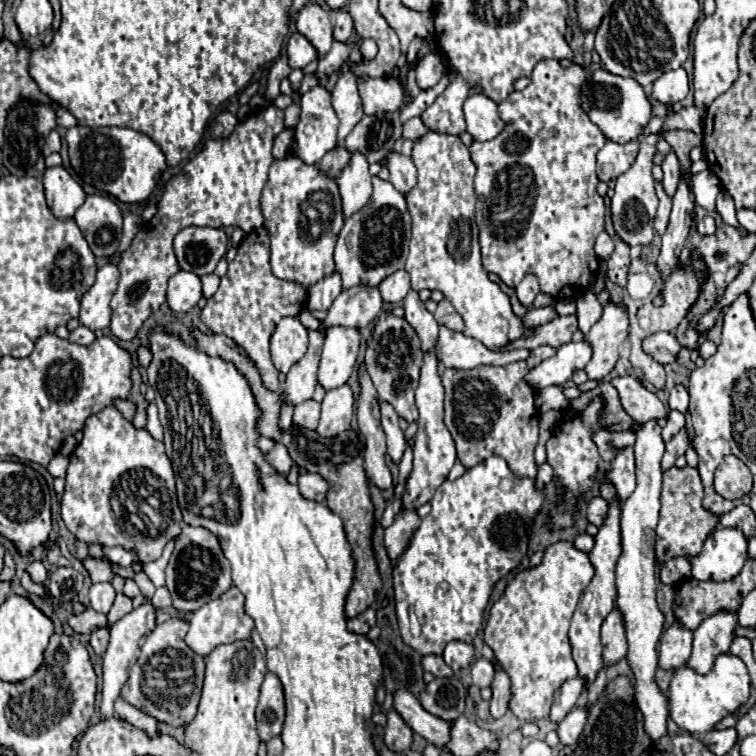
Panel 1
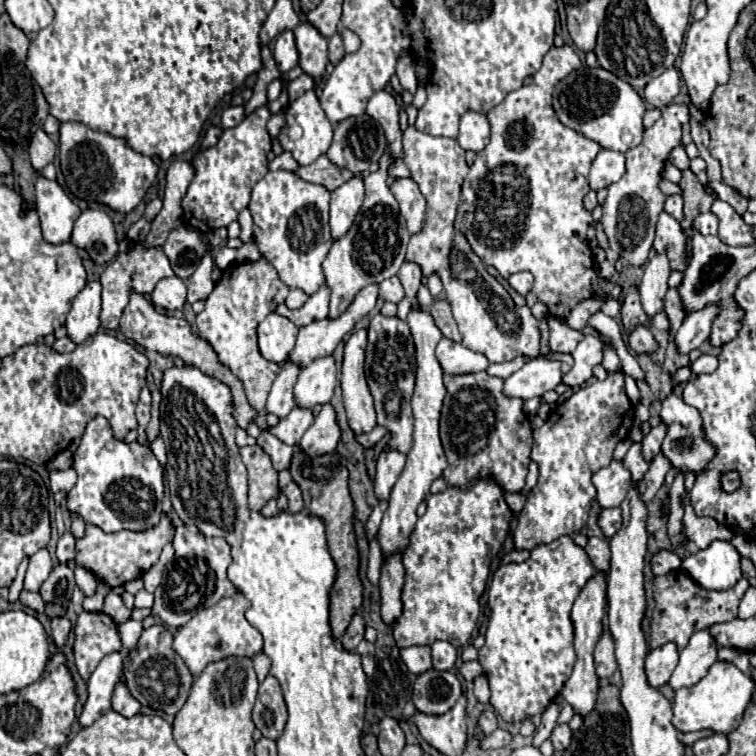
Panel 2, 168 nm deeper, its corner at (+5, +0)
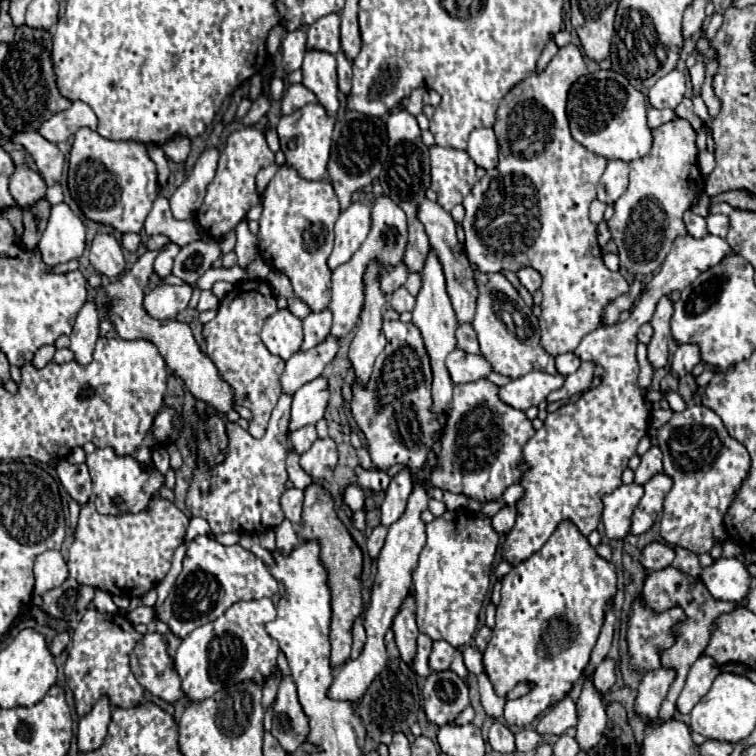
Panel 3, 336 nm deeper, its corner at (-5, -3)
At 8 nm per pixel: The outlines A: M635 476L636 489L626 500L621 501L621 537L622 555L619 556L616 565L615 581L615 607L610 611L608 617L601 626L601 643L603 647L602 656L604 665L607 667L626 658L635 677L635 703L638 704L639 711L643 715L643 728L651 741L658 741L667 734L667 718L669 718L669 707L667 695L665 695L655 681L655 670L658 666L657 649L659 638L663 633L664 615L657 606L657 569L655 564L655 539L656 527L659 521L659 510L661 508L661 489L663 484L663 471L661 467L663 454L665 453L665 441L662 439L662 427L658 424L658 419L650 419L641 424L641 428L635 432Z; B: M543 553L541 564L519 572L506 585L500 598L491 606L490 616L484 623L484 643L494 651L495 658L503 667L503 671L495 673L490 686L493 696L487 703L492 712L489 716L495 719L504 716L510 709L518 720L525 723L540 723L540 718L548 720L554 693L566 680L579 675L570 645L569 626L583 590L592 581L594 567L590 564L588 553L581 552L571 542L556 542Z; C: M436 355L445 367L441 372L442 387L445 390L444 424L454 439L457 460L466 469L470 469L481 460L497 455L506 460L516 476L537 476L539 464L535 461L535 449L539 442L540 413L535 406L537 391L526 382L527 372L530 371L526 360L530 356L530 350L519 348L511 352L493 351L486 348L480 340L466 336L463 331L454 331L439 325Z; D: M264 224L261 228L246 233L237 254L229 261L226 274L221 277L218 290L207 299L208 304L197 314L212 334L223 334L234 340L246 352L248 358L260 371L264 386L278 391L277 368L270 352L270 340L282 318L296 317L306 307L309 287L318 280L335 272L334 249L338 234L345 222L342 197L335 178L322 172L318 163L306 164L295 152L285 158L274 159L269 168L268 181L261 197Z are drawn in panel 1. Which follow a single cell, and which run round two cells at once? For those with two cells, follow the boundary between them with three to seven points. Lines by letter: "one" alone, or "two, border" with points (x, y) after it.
A: two, border (615, 607), (621, 613), (622, 626), (625, 630), (625, 657)
B: two, border (503, 671), (510, 681), (509, 708)
C: two, border (525, 360), (518, 359), (505, 364), (484, 363), (468, 369), (457, 367), (445, 368)
D: two, border (263, 224), (269, 234), (269, 265), (271, 271), (277, 277), (297, 281), (308, 287)

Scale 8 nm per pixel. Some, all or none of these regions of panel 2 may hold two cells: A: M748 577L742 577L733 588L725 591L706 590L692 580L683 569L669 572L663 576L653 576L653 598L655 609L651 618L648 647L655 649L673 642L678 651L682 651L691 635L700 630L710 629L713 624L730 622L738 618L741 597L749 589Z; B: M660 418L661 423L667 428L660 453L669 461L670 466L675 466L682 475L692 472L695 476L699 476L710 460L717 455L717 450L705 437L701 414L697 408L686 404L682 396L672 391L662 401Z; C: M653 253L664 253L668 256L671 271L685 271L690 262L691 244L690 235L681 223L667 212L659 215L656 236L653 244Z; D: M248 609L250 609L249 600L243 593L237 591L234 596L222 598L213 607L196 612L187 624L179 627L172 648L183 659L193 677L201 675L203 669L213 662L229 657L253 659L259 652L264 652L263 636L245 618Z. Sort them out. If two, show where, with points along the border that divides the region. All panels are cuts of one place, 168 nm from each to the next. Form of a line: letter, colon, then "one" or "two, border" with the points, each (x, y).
A: one
B: one
C: one
D: one

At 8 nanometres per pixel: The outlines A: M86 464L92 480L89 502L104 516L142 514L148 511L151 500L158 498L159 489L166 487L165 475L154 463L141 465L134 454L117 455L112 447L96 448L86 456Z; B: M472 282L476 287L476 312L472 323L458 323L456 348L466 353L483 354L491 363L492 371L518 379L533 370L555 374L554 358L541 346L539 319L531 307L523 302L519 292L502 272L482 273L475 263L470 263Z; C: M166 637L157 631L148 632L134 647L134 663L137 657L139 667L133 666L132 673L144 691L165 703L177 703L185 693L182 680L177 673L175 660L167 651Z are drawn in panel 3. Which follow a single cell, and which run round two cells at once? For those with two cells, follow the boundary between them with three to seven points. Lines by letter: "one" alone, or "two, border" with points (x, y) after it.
A: one
B: two, border (472, 323), (471, 326), (476, 335), (480, 353)
C: one

